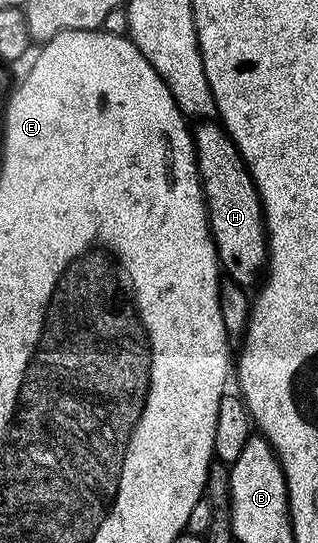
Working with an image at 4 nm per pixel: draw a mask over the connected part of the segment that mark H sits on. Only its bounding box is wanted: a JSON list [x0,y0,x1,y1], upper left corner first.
[193,120,268,287]

